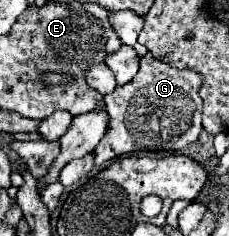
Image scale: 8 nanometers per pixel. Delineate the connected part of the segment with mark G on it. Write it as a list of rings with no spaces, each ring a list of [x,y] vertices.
[[[151,52],[141,58],[141,68],[137,76],[125,86],[117,86],[111,94],[105,96],[105,108],[109,112],[109,128],[99,146],[95,148],[95,166],[113,160],[115,156],[123,156],[129,152],[167,152],[177,154],[183,148],[189,148],[197,142],[203,126],[203,100],[199,98],[199,88],[203,84],[203,76],[195,70],[171,68],[169,64],[157,60]]]

